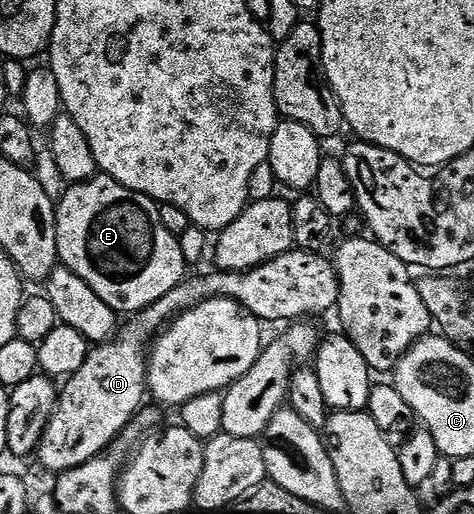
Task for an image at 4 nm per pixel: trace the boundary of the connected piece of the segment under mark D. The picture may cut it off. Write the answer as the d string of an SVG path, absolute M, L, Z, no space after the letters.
M295 249L286 252L282 257L274 257L274 261L266 261L266 265L258 265L254 269L249 271L222 271L219 269L212 269L209 275L196 275L193 277L185 278L183 283L179 283L174 289L170 289L170 293L166 293L166 297L162 297L158 301L154 301L150 304L144 311L137 311L131 316L132 319L128 324L121 326L117 330L116 334L108 340L107 343L97 343L91 348L86 357L86 361L82 361L82 369L78 369L78 373L74 373L68 380L63 384L62 390L59 392L56 408L54 413L50 417L50 421L46 425L46 433L40 438L40 446L38 448L38 456L40 455L40 463L45 467L46 470L52 471L51 473L59 473L61 471L69 471L74 469L78 465L86 465L86 461L91 459L98 459L113 443L119 440L120 436L123 435L124 430L128 428L128 424L136 418L137 411L141 410L145 406L146 396L149 394L148 390L148 362L146 360L146 348L155 340L156 336L160 334L162 328L169 321L176 318L183 311L188 311L191 307L197 307L202 305L208 299L232 299L238 305L242 305L247 309L247 311L252 314L255 319L263 321L265 324L268 323L280 323L283 319L288 319L287 321L304 321L309 317L308 315L324 315L329 310L330 312L335 308L338 297L340 296L340 282L338 281L338 275L336 273L335 262L331 258L323 259L325 256L323 254L317 253L315 251L297 251Z

